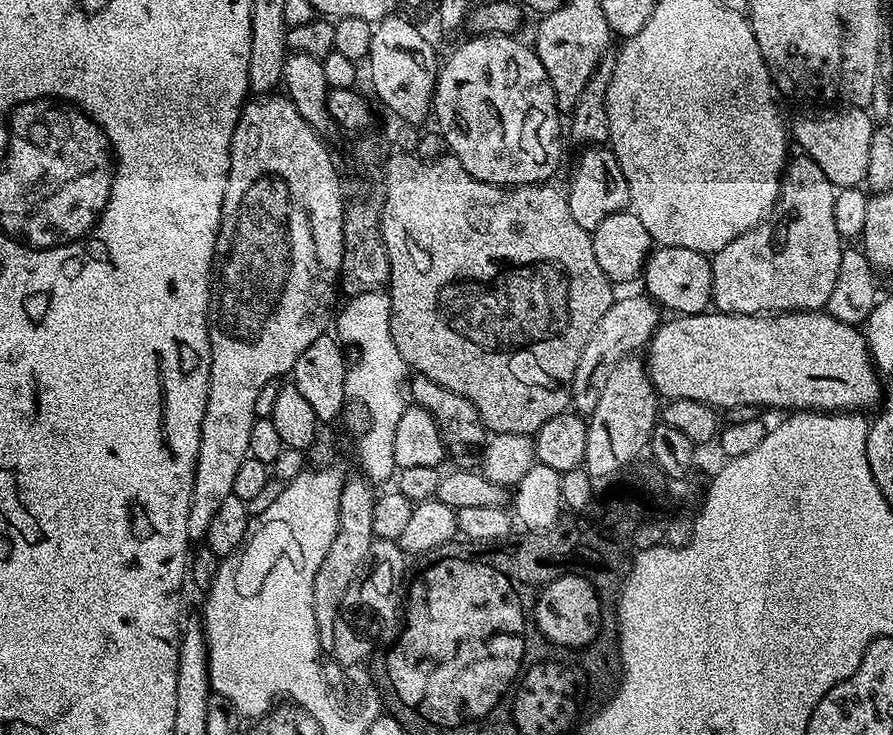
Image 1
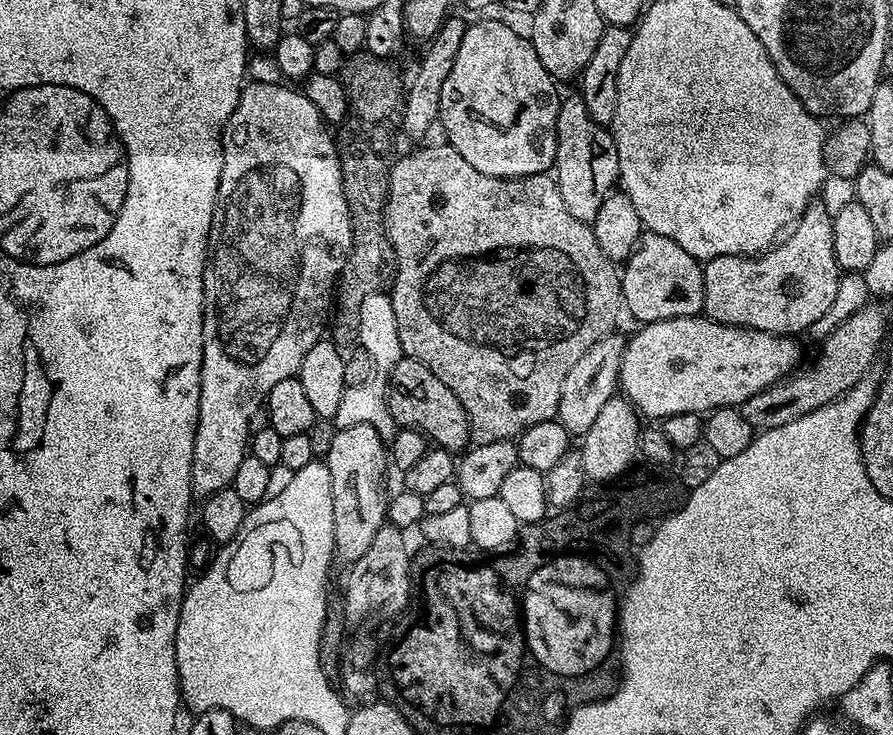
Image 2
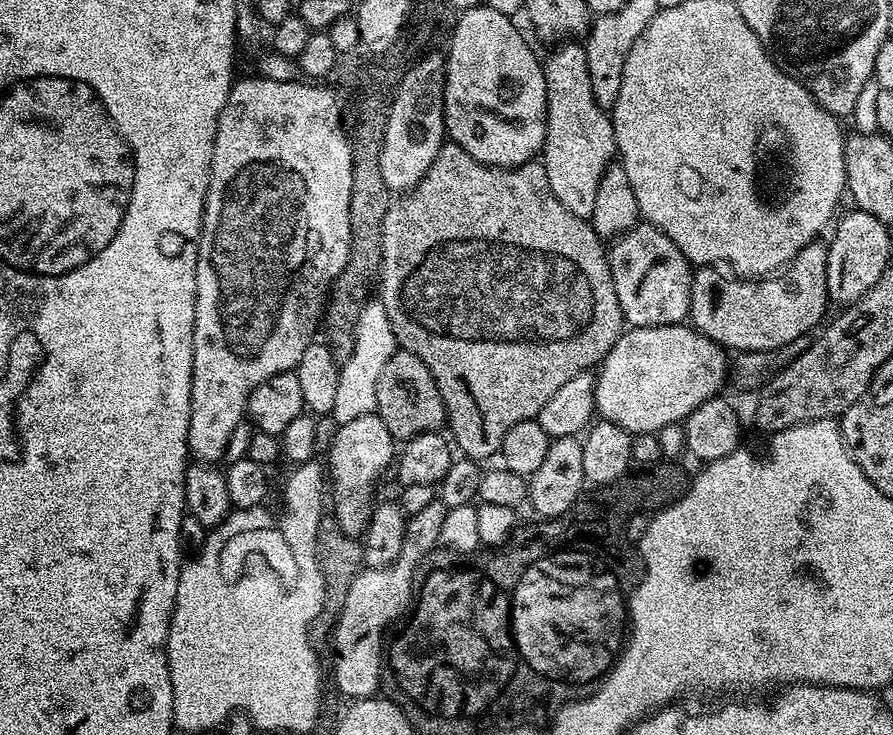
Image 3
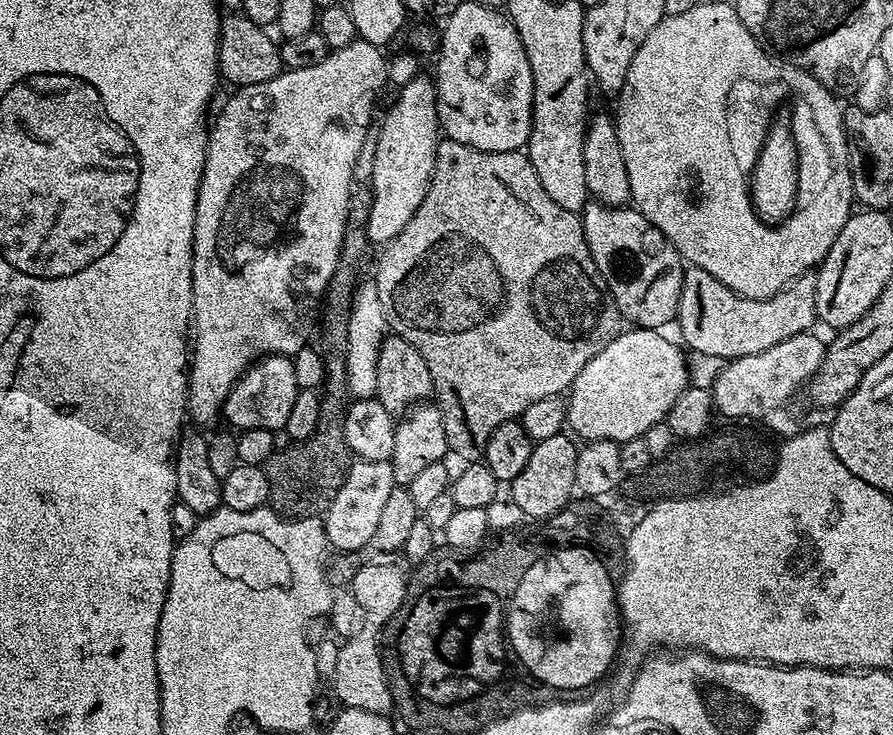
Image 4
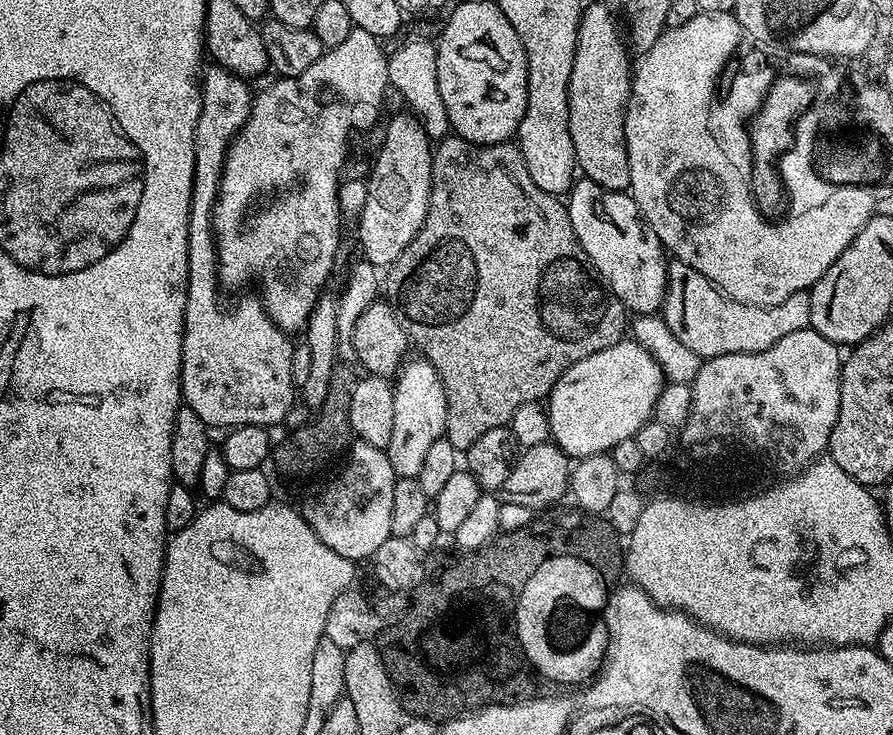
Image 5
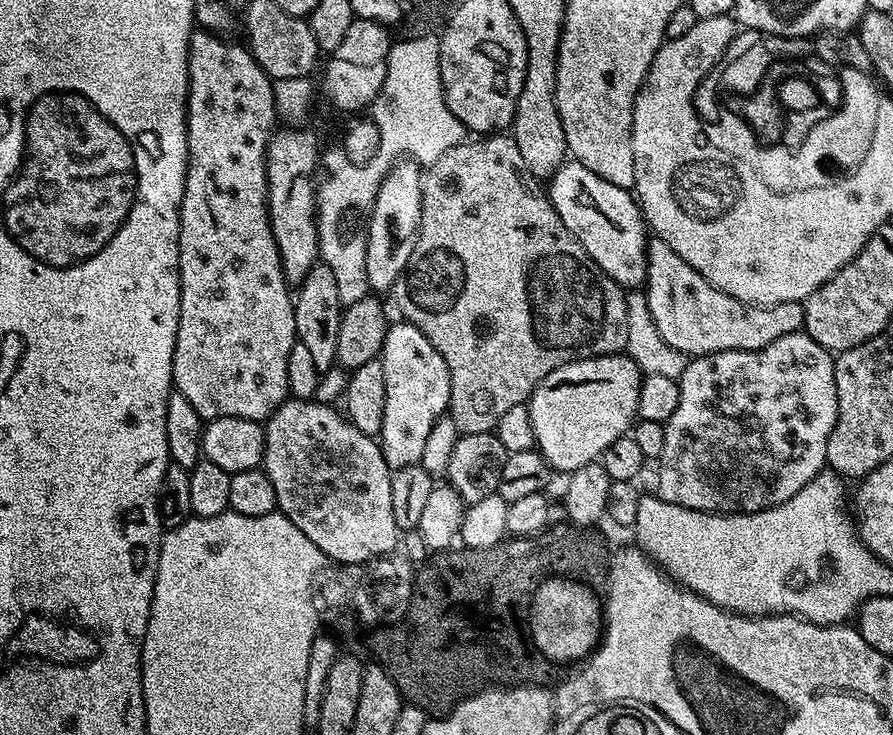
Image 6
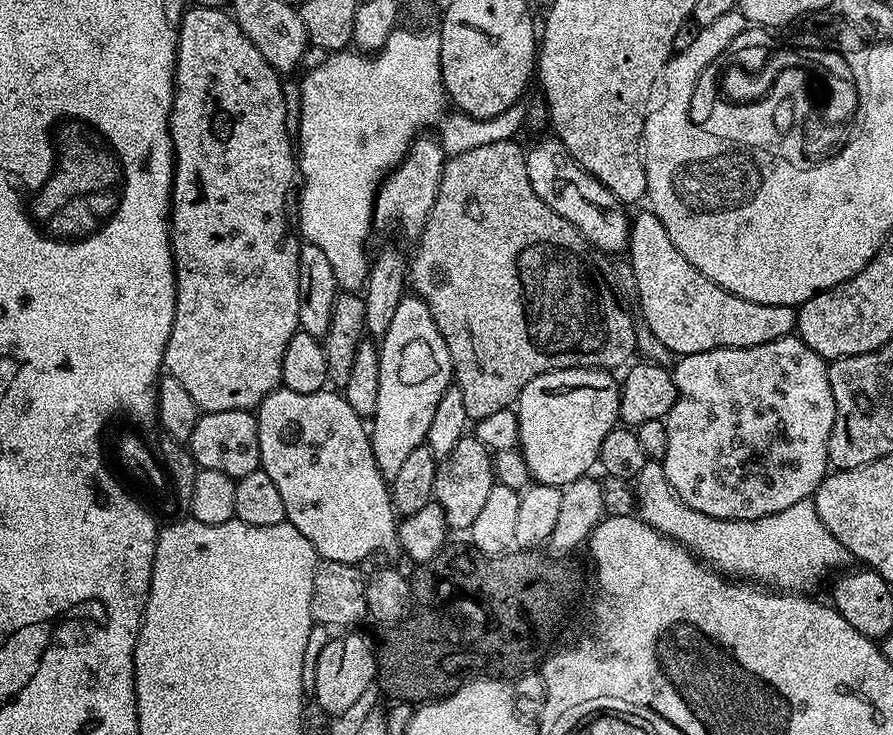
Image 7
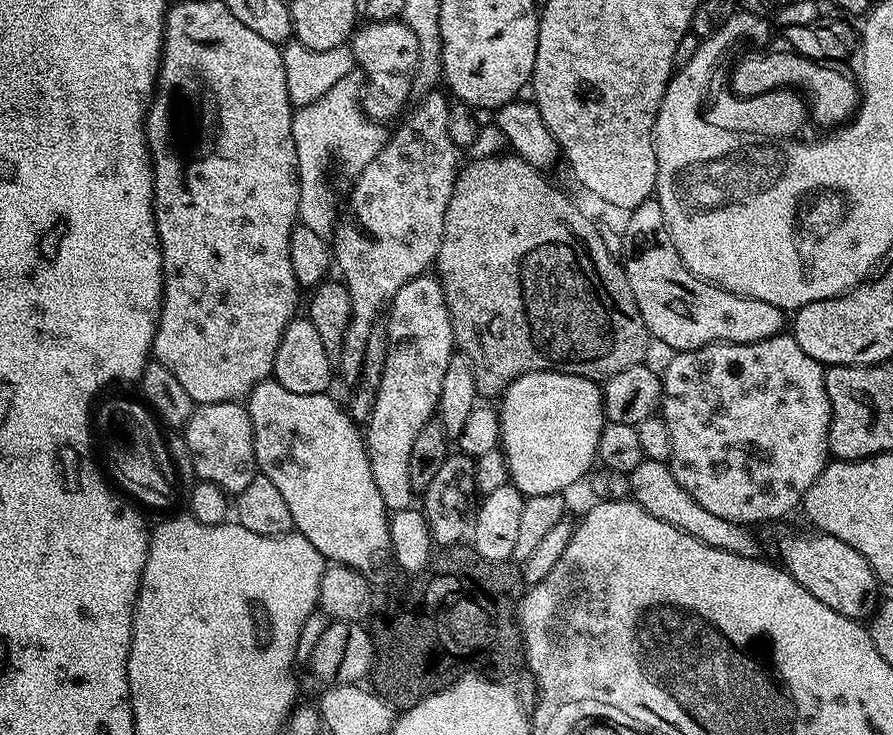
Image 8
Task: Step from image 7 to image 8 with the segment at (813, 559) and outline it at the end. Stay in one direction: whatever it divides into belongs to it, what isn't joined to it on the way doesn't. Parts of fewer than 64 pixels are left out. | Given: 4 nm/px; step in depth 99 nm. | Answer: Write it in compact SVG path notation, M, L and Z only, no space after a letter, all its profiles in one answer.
M644 459L627 475L631 499L641 504L650 514L654 514L654 518L662 522L670 522L674 527L681 528L683 532L688 532L710 546L739 556L750 556L757 551L756 544L748 533L751 531L745 525L726 522L726 518L718 518L718 514L710 514L710 510L698 506L698 502L694 502L694 498L690 498L690 494L686 494L682 486L678 486L678 478L674 478L671 467L665 461Z

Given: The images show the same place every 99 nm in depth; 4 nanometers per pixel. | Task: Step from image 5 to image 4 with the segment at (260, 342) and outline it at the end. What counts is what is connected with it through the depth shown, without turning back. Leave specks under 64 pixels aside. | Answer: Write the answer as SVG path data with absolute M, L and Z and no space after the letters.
M265 356L257 360L230 390L222 416L236 430L261 428L279 433L286 426L286 418L290 418L290 410L294 407L294 398L300 392L291 359L287 356Z

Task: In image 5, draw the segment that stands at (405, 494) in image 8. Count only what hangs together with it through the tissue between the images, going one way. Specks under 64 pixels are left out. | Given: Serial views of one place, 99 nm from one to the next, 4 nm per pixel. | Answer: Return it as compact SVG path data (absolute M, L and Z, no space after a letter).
M423 358L405 359L394 377L394 430L390 430L387 446L390 466L396 477L419 477L426 453L434 442L445 439L448 431L448 411L446 410L446 390L438 370Z

